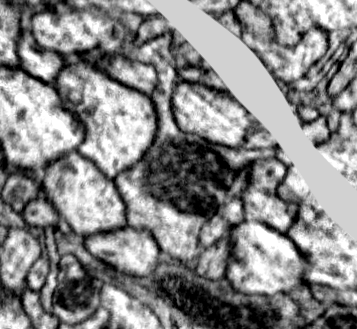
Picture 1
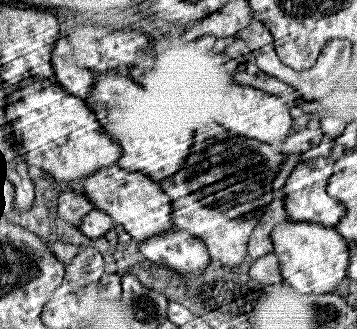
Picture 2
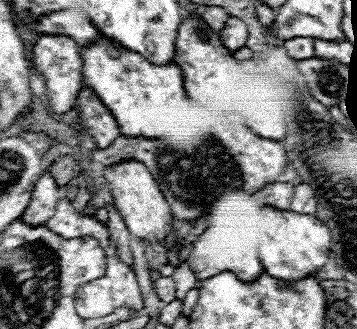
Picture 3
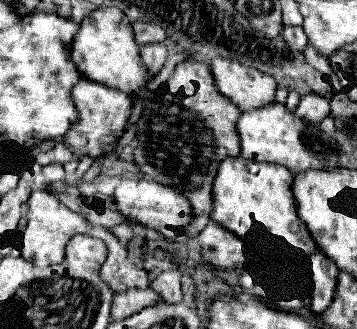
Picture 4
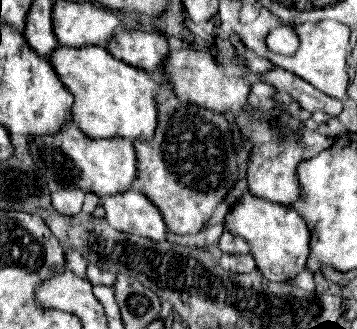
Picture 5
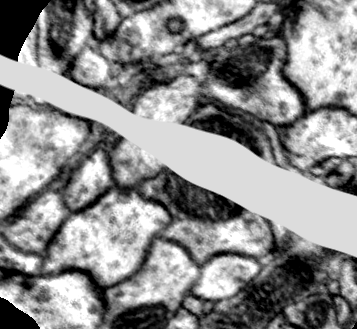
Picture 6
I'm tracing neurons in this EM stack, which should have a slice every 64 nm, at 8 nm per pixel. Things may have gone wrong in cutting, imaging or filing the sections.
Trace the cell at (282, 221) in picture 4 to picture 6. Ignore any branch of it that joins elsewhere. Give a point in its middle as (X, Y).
(111, 240)

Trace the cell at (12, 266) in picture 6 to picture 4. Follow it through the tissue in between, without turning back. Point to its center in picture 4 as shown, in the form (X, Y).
(323, 271)

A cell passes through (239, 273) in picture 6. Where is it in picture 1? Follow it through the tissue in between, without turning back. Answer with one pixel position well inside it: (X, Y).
(132, 251)

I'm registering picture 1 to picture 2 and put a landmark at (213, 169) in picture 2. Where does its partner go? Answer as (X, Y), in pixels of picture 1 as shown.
(163, 161)

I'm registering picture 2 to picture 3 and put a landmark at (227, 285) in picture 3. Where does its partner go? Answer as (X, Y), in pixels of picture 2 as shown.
(338, 188)

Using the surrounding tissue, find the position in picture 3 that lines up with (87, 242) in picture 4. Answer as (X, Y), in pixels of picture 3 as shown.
(96, 255)

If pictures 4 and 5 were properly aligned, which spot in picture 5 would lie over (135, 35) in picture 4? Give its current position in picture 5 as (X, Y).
(254, 257)

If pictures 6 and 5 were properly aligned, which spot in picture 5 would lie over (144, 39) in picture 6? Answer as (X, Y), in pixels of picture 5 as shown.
(253, 25)

